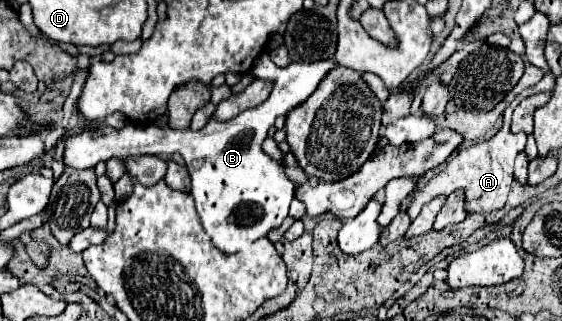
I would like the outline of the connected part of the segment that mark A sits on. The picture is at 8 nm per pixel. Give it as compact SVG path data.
M511 103L507 107L505 117L503 117L503 127L489 141L479 143L479 145L471 145L471 147L461 149L459 153L455 153L447 161L443 171L433 175L421 189L417 189L413 193L413 199L407 205L409 219L415 219L421 211L421 205L429 203L433 197L451 195L453 191L459 191L459 189L465 193L465 211L467 211L467 215L471 215L471 213L491 213L491 211L503 209L503 205L507 203L509 187L513 183L513 161L523 151L525 141L527 141L525 133L515 135L509 129L513 107L515 107L515 103Z

